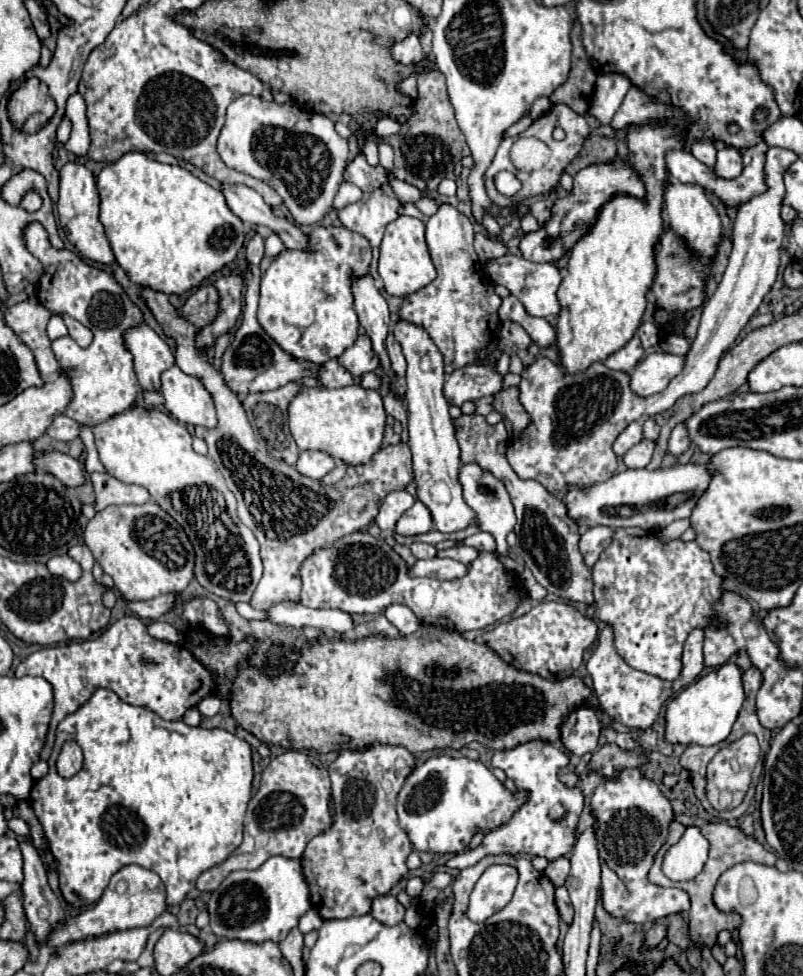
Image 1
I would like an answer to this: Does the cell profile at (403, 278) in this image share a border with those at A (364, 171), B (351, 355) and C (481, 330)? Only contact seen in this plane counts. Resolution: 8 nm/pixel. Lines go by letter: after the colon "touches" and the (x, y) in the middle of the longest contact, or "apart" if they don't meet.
A: touches (385, 229)
B: apart
C: touches (430, 259)

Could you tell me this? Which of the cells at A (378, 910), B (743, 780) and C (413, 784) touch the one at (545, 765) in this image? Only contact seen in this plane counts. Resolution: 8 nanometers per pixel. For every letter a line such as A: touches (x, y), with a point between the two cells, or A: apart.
A: apart
B: apart
C: touches (514, 812)

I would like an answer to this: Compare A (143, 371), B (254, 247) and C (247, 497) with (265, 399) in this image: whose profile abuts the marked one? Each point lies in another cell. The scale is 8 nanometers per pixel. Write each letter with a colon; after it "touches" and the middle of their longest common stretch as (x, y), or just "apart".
A: apart
B: apart
C: touches (250, 422)

